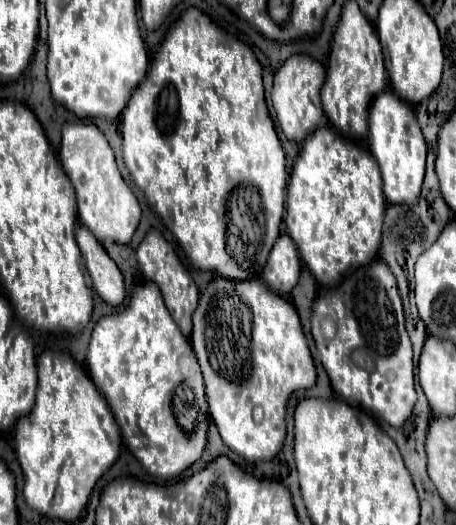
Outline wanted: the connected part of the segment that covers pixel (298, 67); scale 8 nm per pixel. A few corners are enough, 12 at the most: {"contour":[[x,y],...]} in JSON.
{"contour":[[292,54],[278,68],[272,106],[288,140],[324,122],[324,66]]}

